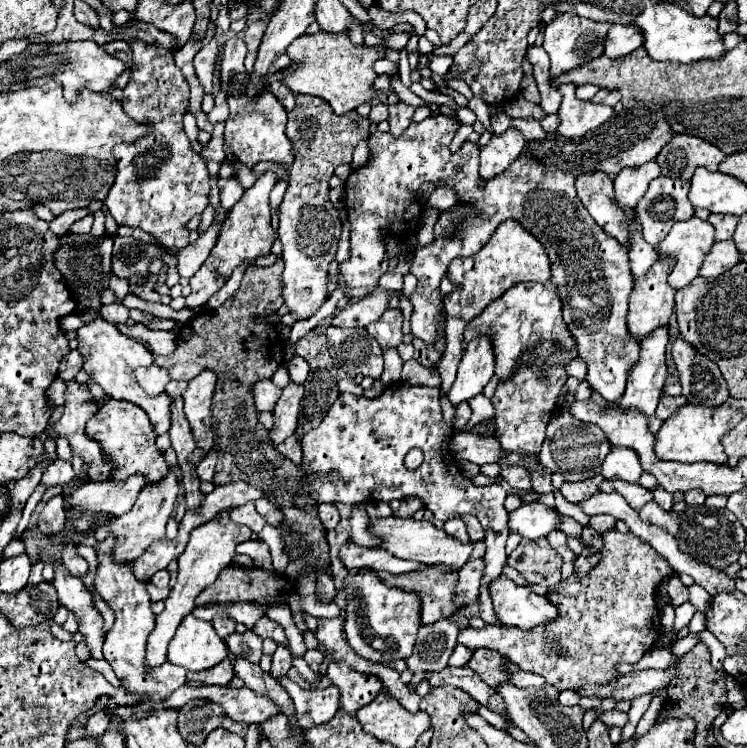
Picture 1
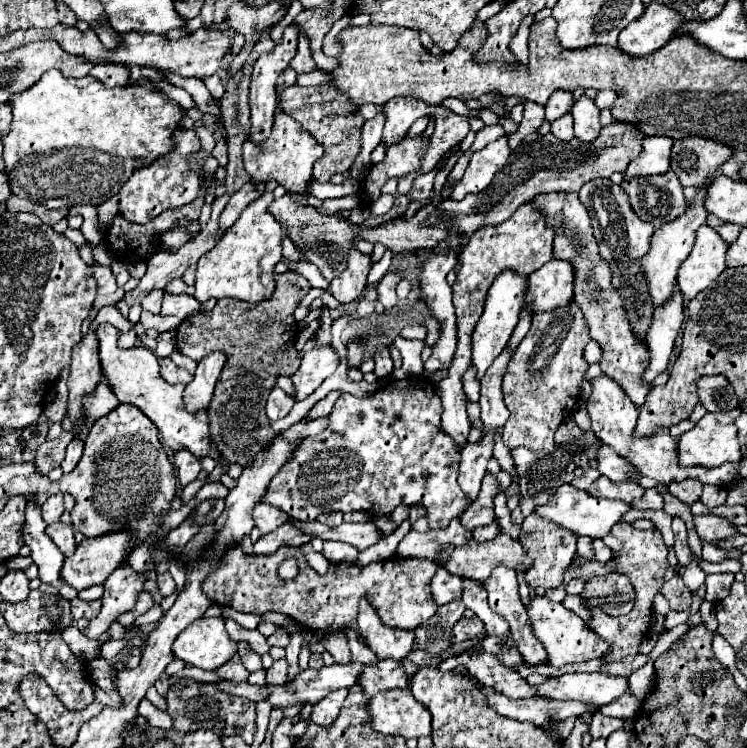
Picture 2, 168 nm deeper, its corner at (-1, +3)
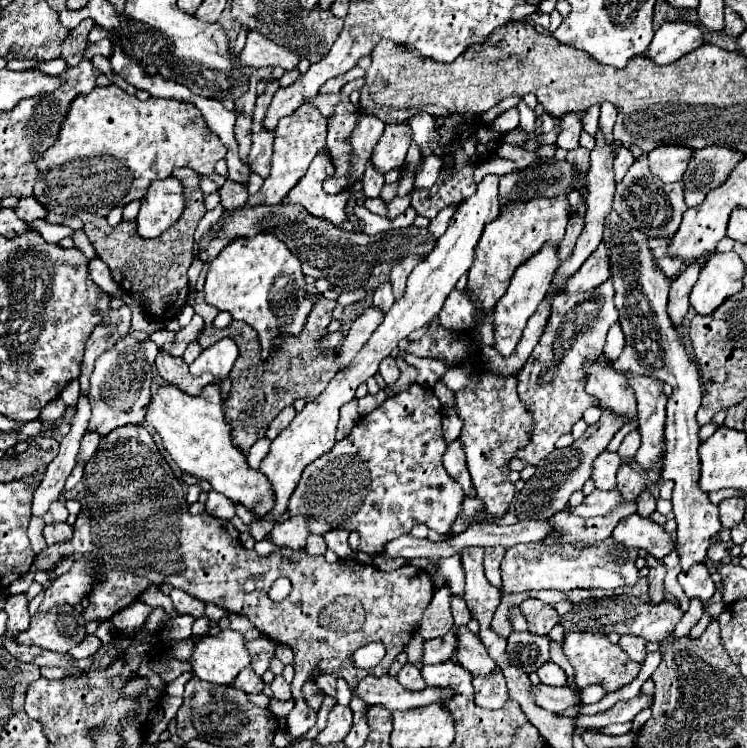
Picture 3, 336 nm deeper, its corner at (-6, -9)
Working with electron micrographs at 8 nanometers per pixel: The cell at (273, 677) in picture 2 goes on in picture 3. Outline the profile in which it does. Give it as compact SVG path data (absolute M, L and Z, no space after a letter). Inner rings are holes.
M276 676L274 682L272 682L272 692L274 692L274 698L278 700L290 700L290 684L282 678L282 676Z

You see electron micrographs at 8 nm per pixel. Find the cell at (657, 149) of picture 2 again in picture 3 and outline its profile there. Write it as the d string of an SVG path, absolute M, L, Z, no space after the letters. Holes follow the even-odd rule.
M658 146L648 154L650 172L662 182L680 182L692 150L684 146Z

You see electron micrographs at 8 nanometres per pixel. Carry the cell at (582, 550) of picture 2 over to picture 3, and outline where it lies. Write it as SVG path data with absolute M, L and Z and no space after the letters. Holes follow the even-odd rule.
M612 538L596 542L588 548L574 548L554 540L516 544L506 550L502 558L502 588L500 596L508 596L524 590L572 590L572 588L602 588L614 590L618 586L632 586L638 580L638 568L634 560L638 548L626 548Z

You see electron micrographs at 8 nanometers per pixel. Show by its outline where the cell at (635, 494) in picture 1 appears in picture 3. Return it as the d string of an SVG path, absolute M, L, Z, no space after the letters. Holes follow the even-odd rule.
M594 490L590 496L584 498L584 502L572 510L572 514L582 516L582 518L592 518L592 516L606 516L612 512L618 504L622 504L622 494L618 490Z

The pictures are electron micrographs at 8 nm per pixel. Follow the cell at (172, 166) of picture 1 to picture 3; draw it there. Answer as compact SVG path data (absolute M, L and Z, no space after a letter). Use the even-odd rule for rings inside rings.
M172 176L154 180L140 202L142 206L136 218L138 234L142 238L156 238L174 226L186 208L182 182Z

